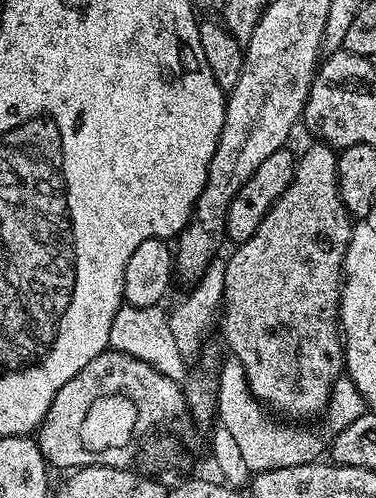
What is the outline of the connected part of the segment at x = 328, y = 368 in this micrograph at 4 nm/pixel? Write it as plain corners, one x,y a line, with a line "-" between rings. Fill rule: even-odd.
327,144
312,145
316,146
310,147
304,155
302,153
299,155
296,171
286,188
286,192
282,192
282,196
268,209
262,224
258,224
254,236
250,236
250,240
239,243
233,249
236,251
224,262
224,300
222,317
219,319
218,326
224,329
224,342
228,345
227,353
231,357
237,358
242,364
242,368
246,372
248,387
252,389
252,395
269,411
275,412
284,420
308,420
304,418
312,418
315,414
323,415
332,391
332,385
336,378
345,373
344,339
340,329
340,287
345,279
344,257
352,239
354,219
342,204
342,196
338,192
338,180
336,179
337,151

